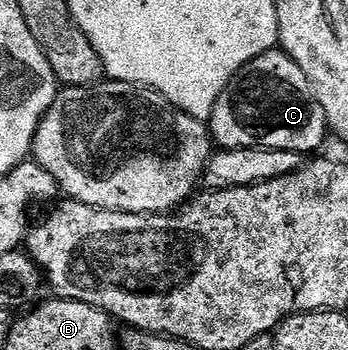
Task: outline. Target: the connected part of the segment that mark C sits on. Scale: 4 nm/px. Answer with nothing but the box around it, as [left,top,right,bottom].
[210,49,330,153]

